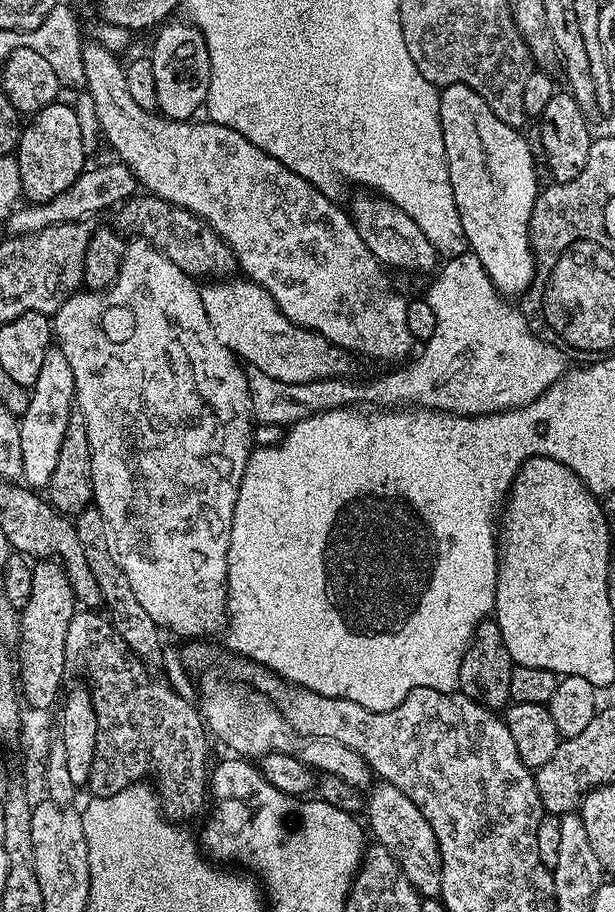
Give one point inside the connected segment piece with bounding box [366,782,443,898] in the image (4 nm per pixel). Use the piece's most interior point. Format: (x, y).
(399, 825)

